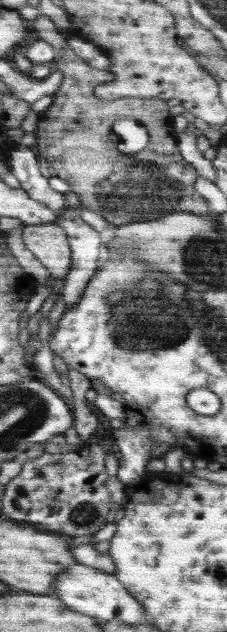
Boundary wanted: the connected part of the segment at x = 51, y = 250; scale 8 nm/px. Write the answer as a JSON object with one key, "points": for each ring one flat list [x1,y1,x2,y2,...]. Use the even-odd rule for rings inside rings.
{"points":[[57,223,23,226,25,247,45,266,55,285,67,281,71,269,71,251,64,229]]}

